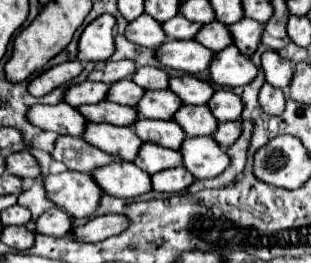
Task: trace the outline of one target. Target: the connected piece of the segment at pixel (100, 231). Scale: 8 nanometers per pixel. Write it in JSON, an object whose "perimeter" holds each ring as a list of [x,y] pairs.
{"perimeter":[[[106,214],[92,218],[88,224],[80,228],[74,228],[72,234],[76,236],[76,240],[82,242],[100,242],[124,232],[124,228],[128,228],[128,220],[124,214]]]}

